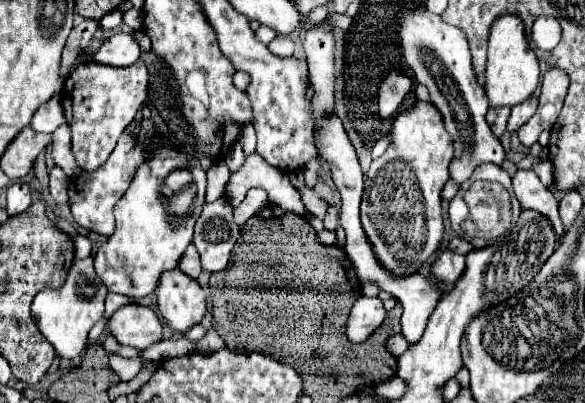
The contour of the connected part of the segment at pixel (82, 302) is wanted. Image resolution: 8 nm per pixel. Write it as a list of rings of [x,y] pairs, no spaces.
[[[92,258],[74,260],[66,284],[58,290],[42,290],[36,294],[32,302],[32,316],[42,332],[42,336],[54,346],[56,354],[66,360],[74,360],[82,354],[88,344],[90,328],[104,318],[104,298],[108,288],[102,284],[98,274],[94,272]]]

